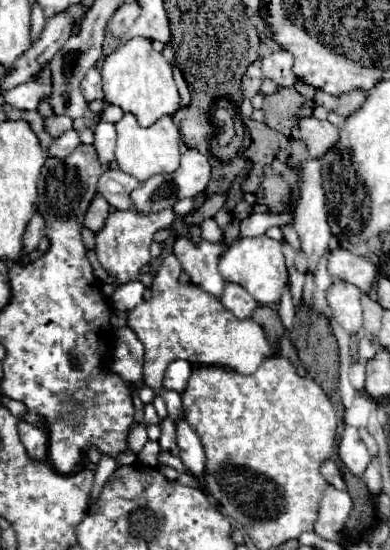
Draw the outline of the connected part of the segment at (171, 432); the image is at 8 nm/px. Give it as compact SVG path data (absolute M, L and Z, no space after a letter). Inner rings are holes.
M165 418L161 422L159 446L161 446L163 452L169 452L173 456L179 456L179 446L177 446L177 438L175 438L175 422L171 418Z

